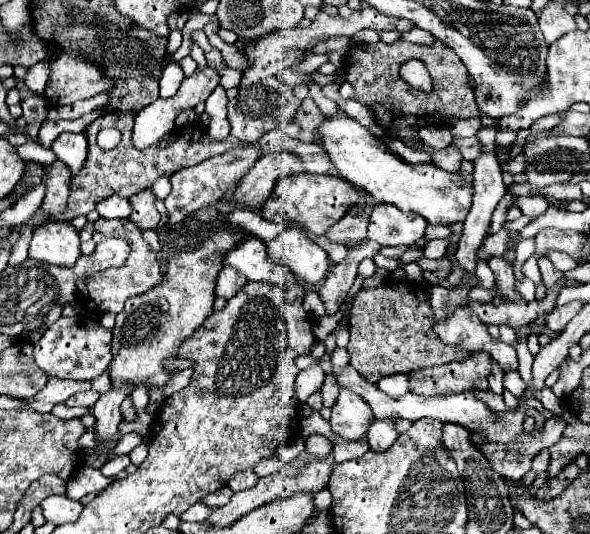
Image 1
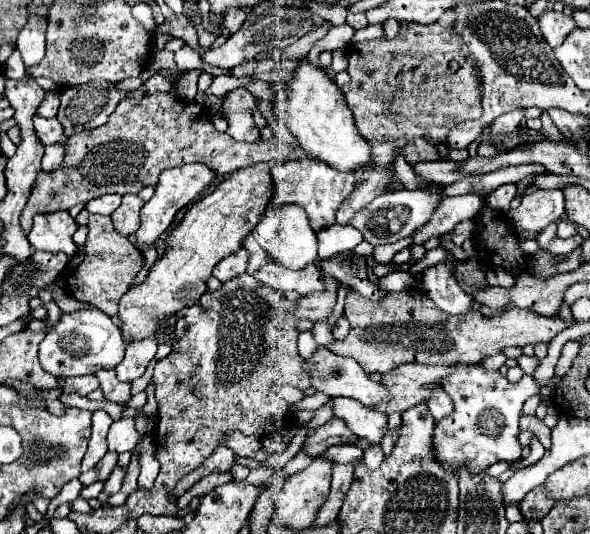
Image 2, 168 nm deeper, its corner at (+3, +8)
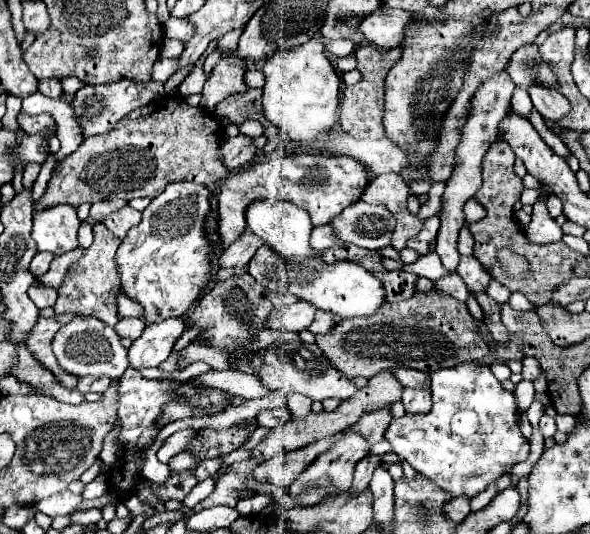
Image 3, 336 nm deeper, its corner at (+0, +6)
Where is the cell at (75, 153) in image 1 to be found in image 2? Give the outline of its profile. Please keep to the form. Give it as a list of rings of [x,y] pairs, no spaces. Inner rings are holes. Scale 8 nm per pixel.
[[[33,116],[33,126],[37,132],[37,138],[47,146],[47,144],[55,144],[55,142],[63,142],[67,144],[67,138],[63,134],[63,126],[57,118],[43,118],[43,116]]]

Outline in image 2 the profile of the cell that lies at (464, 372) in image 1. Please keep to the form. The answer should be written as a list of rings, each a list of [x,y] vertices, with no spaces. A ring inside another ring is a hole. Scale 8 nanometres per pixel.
[[[401,364],[381,376],[381,384],[389,388],[389,404],[381,404],[381,408],[375,408],[383,414],[393,412],[405,412],[407,408],[425,402],[431,396],[431,390],[425,388],[425,384],[439,384],[441,378],[445,378],[453,366],[425,366],[425,364]]]

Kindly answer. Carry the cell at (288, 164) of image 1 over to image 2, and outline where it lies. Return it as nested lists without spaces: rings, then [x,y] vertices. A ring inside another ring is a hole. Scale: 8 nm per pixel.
[[[259,162],[231,172],[211,194],[199,200],[185,214],[183,222],[169,234],[167,252],[153,264],[147,280],[125,292],[119,300],[121,332],[127,342],[157,334],[159,328],[165,326],[167,316],[197,304],[197,300],[207,292],[205,282],[211,276],[213,266],[221,262],[221,258],[239,250],[243,238],[261,220],[273,194],[269,170],[277,164],[279,162]]]

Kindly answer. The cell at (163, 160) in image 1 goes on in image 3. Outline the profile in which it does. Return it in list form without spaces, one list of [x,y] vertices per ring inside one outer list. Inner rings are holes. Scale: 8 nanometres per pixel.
[[[170,94],[162,100],[154,100],[146,106],[140,106],[128,112],[108,134],[84,138],[76,152],[56,162],[52,170],[52,178],[46,186],[46,192],[38,202],[34,202],[34,212],[52,208],[58,204],[68,204],[78,208],[84,202],[98,202],[98,200],[116,200],[116,198],[156,198],[168,182],[188,180],[194,184],[216,184],[228,176],[228,168],[222,160],[220,152],[222,142],[222,124],[210,116],[202,108],[188,106],[186,100],[176,94]]]

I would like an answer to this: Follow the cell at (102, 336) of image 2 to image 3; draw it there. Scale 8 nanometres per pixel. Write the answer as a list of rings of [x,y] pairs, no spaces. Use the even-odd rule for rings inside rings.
[[[76,316],[70,320],[52,340],[52,352],[58,360],[58,366],[72,374],[72,376],[106,376],[106,378],[120,378],[128,368],[126,348],[122,346],[120,336],[114,332],[112,326],[104,324],[94,316]]]

